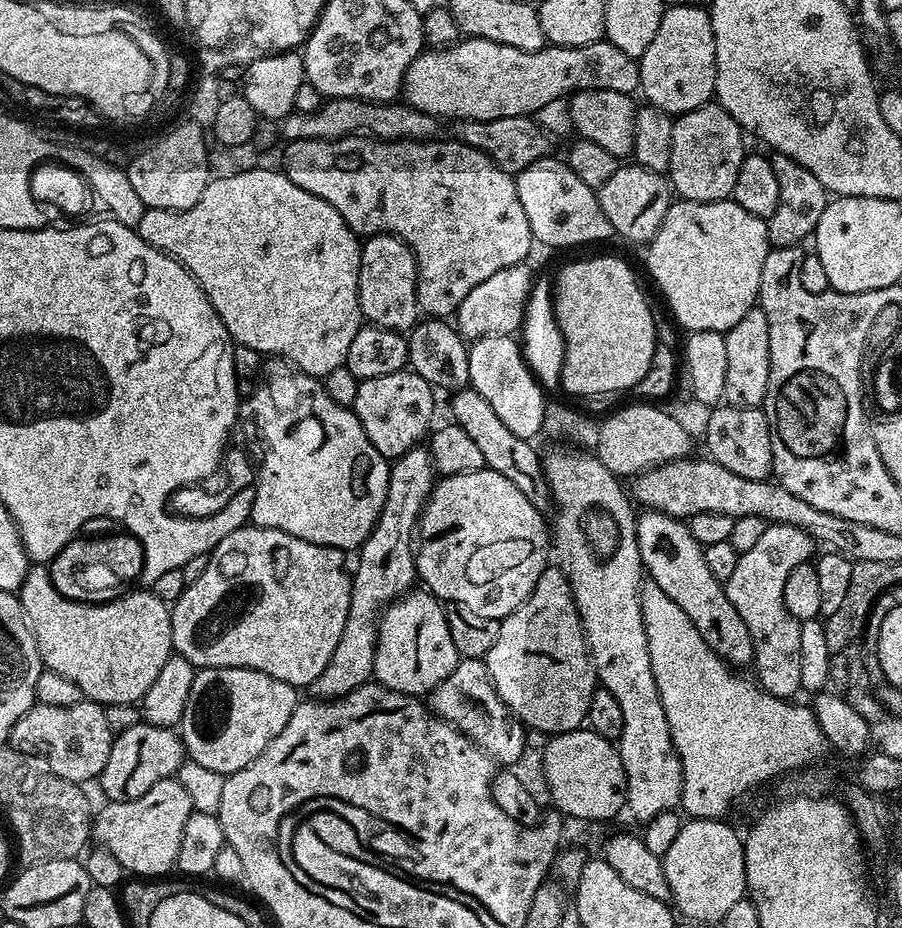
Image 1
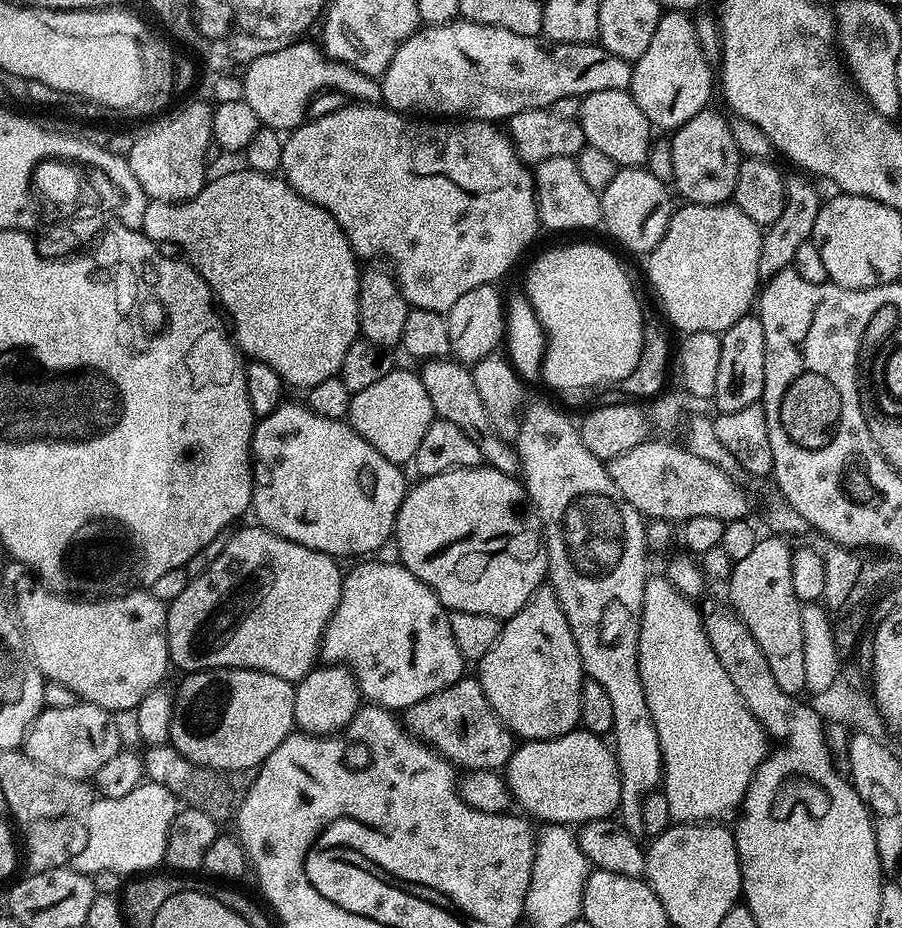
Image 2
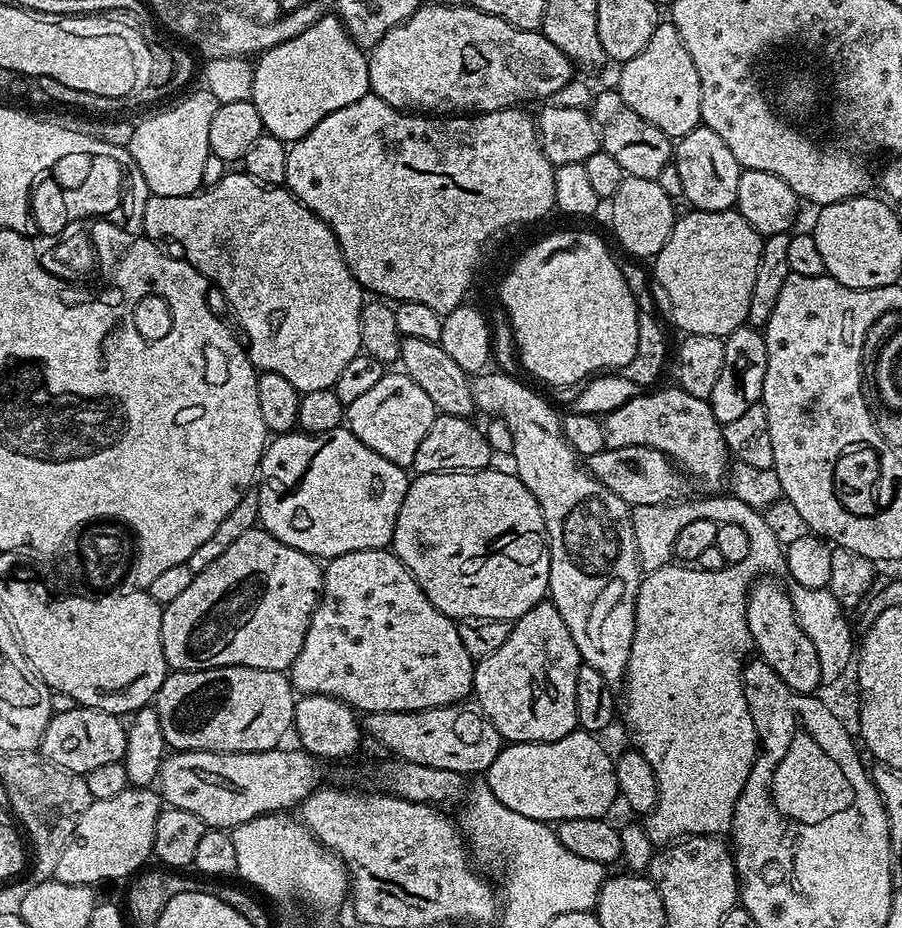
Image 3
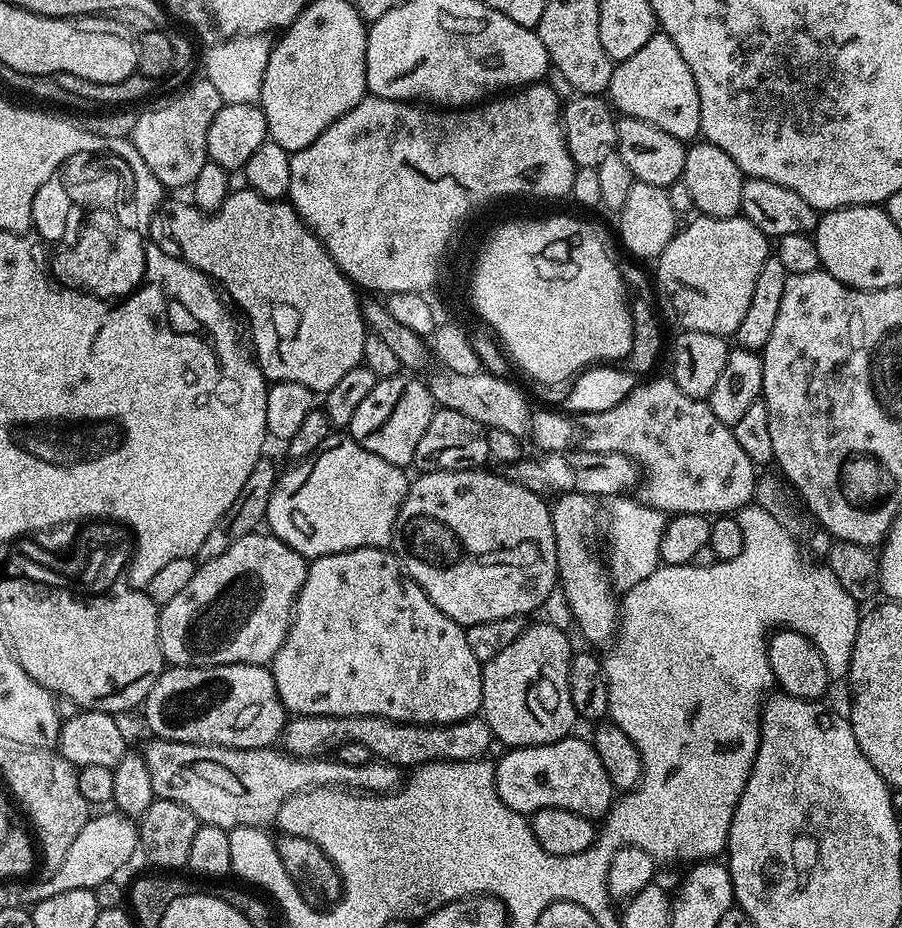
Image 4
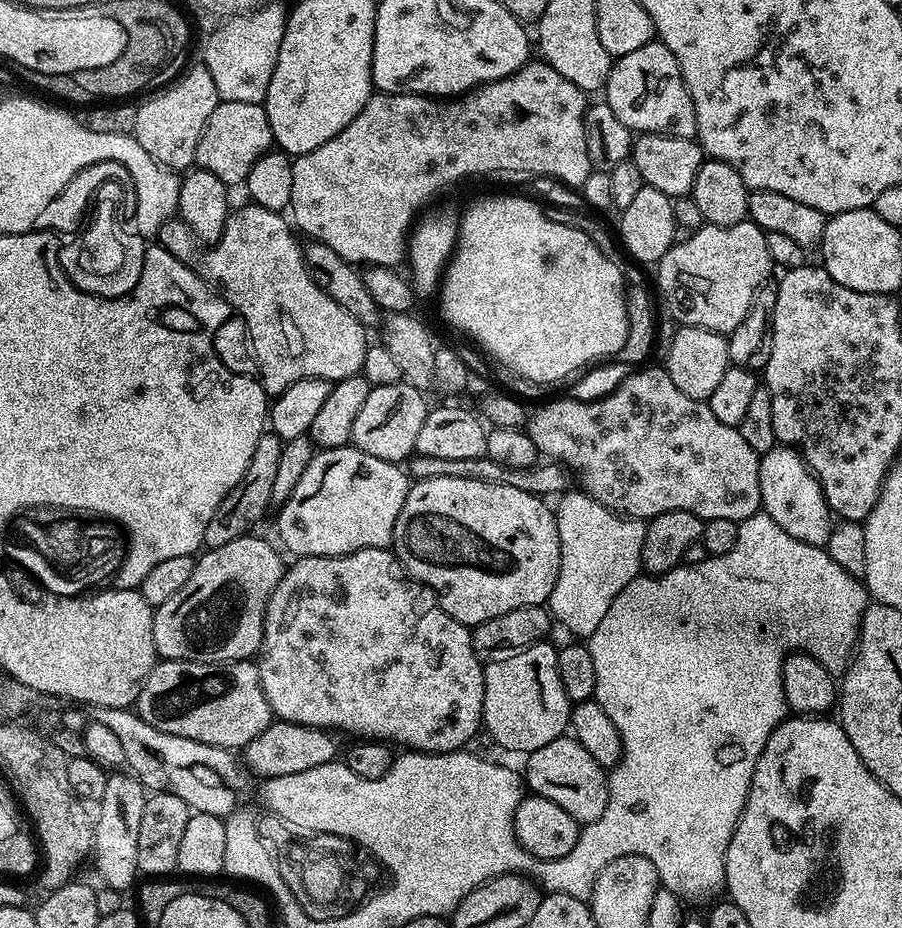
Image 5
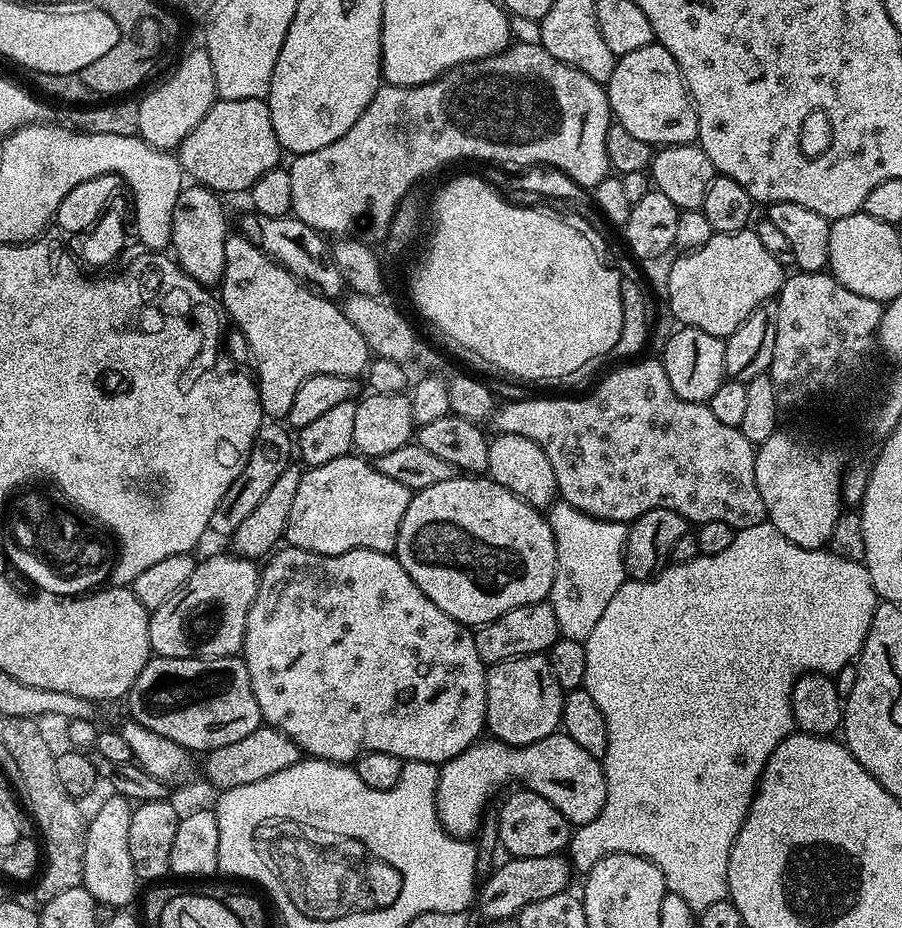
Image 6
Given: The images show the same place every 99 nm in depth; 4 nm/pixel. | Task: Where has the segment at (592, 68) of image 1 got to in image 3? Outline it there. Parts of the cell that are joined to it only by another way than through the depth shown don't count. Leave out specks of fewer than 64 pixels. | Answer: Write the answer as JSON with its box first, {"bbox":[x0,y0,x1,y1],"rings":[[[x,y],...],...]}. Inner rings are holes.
{"bbox":[368,2,574,114],"rings":[[[434,2],[421,3],[410,18],[406,18],[394,30],[390,30],[370,50],[368,56],[368,69],[370,70],[370,82],[368,83],[371,95],[382,98],[390,106],[401,110],[415,110],[420,114],[472,114],[478,112],[493,112],[503,108],[514,108],[527,105],[527,100],[547,101],[556,90],[574,79],[574,65],[550,38],[544,36],[543,31],[531,32],[530,30],[518,30],[510,26],[510,22],[502,22],[502,18],[494,18],[490,14],[482,14],[482,10],[473,8],[467,3],[462,6],[438,6]]]}

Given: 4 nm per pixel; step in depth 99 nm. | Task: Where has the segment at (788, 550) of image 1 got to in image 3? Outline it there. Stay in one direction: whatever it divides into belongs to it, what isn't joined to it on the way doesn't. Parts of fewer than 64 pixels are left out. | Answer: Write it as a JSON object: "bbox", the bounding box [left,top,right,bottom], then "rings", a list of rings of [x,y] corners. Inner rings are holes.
{"bbox":[748,578,823,693],"rings":[[[764,578],[753,583],[748,593],[748,633],[752,636],[755,651],[760,651],[757,652],[759,659],[765,660],[770,670],[774,670],[774,674],[778,674],[778,678],[790,686],[790,690],[815,693],[823,678],[818,653],[794,614],[791,595],[786,588],[784,592],[783,586],[772,580],[775,579]]]}

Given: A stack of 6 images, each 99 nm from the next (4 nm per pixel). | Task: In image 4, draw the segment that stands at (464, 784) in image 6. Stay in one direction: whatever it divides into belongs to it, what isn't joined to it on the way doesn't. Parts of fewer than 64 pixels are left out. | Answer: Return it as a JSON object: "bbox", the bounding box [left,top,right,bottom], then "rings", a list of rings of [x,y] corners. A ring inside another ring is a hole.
{"bbox":[495,739,614,818],"rings":[[[572,739],[533,748],[513,748],[495,761],[496,789],[510,810],[531,814],[543,808],[561,808],[600,818],[613,807],[614,787],[593,745],[587,739]]]}

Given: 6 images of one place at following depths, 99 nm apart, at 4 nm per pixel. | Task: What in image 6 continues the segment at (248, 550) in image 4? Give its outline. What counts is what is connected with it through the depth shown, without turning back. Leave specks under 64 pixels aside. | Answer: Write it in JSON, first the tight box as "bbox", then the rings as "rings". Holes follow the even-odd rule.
{"bbox":[130,552,260,658],"rings":[[[183,552],[162,558],[162,562],[138,574],[130,587],[138,602],[151,610],[148,629],[150,646],[155,655],[166,658],[222,658],[237,655],[243,649],[250,606],[254,606],[260,585],[260,568],[257,561],[247,560],[245,556],[227,555],[208,556],[196,568],[195,555]]]}

